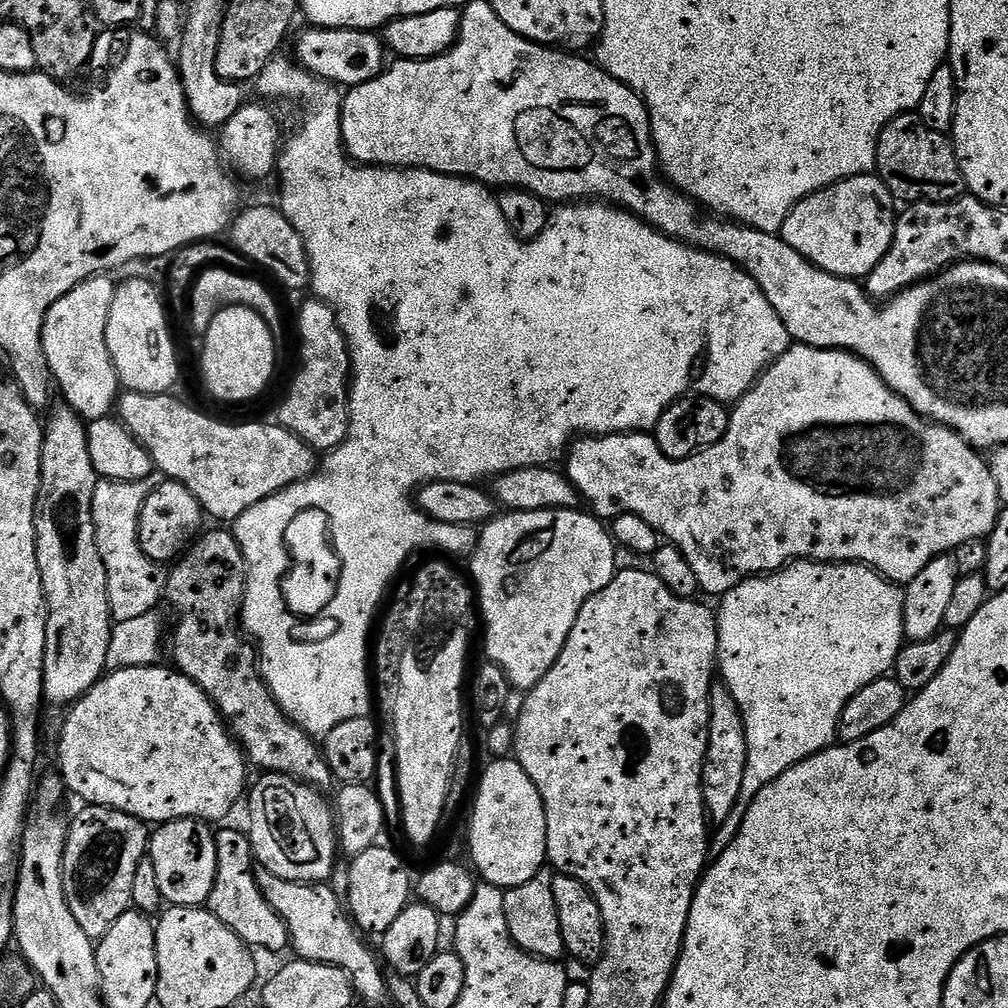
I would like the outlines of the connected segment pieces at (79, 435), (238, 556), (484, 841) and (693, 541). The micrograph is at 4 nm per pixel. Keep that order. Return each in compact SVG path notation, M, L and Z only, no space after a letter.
M57 403L56 409L53 407L47 413L44 424L44 445L42 446L42 470L40 471L40 489L36 499L36 549L38 550L38 570L42 570L42 586L46 590L46 602L48 603L48 621L46 622L46 658L44 659L44 698L50 705L64 704L71 706L76 701L81 700L92 687L99 682L101 676L105 675L108 663L106 654L110 650L110 634L114 623L110 614L110 602L108 601L108 579L106 578L106 566L102 566L102 554L98 554L96 545L96 531L94 530L94 514L92 513L92 503L94 502L94 490L98 483L98 477L94 470L94 462L90 458L88 449L88 429L85 421L80 415L69 408L67 404Z
M229 529L206 532L171 565L168 572L168 585L164 587L164 595L166 604L172 607L172 612L176 615L176 625L173 628L171 625L170 635L166 640L167 651L168 648L172 651L171 663L177 672L193 680L210 697L224 717L224 723L230 726L236 743L244 749L249 765L256 767L257 764L261 768L259 771L264 774L289 776L314 789L325 790L324 788L334 784L334 777L323 751L318 747L317 741L306 735L278 706L260 672L258 653L240 629L240 608L244 605L244 591L248 585L248 573L240 543Z
M496 758L491 762L493 764L486 765L481 776L479 773L474 788L468 844L472 847L471 863L479 879L495 888L507 890L522 886L522 882L530 882L530 878L537 876L545 867L548 859L546 810L542 794L538 794L538 786L530 782L530 774L522 770L515 758Z
M793 343L788 351L783 352L779 358L765 370L764 375L759 377L753 383L752 389L747 394L737 400L734 407L731 409L728 417L728 429L726 434L715 444L707 448L705 452L699 452L697 456L691 456L685 460L671 460L666 458L666 454L662 454L662 450L658 446L655 435L645 434L642 432L625 432L623 434L613 434L610 436L585 436L577 439L575 443L567 449L566 460L568 456L568 468L566 467L566 475L570 483L575 486L576 491L580 493L580 499L585 505L601 521L611 522L616 517L629 512L630 514L638 514L638 518L642 518L645 522L650 522L650 526L654 526L654 530L658 530L661 537L667 543L675 546L678 550L682 550L682 554L686 554L686 562L690 562L690 566L694 570L694 574L698 577L698 586L701 593L707 594L709 592L713 598L725 596L730 590L734 590L734 586L738 586L744 580L749 580L751 576L762 576L769 572L778 572L781 568L785 568L789 562L797 560L814 560L821 564L866 564L870 568L875 568L880 575L887 580L891 580L897 586L907 586L911 580L918 578L918 574L922 574L922 570L926 570L926 566L930 566L930 562L934 562L934 558L939 556L947 556L955 553L958 546L962 546L962 542L974 542L975 540L984 540L996 529L996 523L1000 517L1000 509L1002 507L1000 499L998 498L998 486L994 482L994 474L992 473L989 461L984 460L979 451L973 448L956 433L952 428L948 428L944 424L934 424L930 420L924 419L914 411L914 409L904 401L894 390L890 390L886 386L886 382L880 375L872 369L865 360L858 356L852 355L850 352L841 352L834 348L811 348L805 344Z

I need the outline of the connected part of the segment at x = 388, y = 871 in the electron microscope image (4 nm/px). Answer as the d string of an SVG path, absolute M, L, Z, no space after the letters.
M377 846L351 857L348 869L350 890L346 897L346 908L352 923L364 934L382 934L390 930L394 918L398 918L398 914L408 907L414 892L414 876L408 873L403 858L392 848Z

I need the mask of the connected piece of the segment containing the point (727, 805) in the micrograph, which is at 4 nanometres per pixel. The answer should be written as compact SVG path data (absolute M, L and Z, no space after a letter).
M723 682L713 683L710 702L710 722L708 723L708 759L704 761L704 807L707 815L717 825L730 818L730 810L742 794L742 778L746 775L746 726L744 715L740 713L738 702L730 694Z

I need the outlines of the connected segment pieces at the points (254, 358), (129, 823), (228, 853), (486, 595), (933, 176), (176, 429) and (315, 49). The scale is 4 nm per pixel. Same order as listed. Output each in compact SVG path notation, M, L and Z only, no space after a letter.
M223 308L210 322L202 340L204 353L200 356L200 368L204 371L204 384L212 391L214 399L240 404L243 400L252 400L263 394L264 387L271 382L272 375L276 372L278 341L272 337L266 322L262 322L258 313L249 308Z
M97 804L81 807L76 817L71 817L68 825L68 841L64 851L64 893L70 906L70 914L74 914L74 922L82 926L82 930L93 942L98 942L132 908L132 891L134 890L134 874L138 874L138 862L146 859L149 825L125 812L113 808L103 808Z
M236 828L219 829L216 832L216 845L218 846L218 874L214 878L214 890L210 890L210 898L206 905L208 911L215 914L218 922L222 922L230 930L234 930L234 934L238 934L238 938L253 950L265 948L268 952L280 952L283 948L287 949L290 944L288 927L286 922L282 922L280 915L272 909L270 902L266 902L266 898L258 886L256 881L258 865L256 855L252 853L252 843L247 831L240 829L239 832Z
M574 508L508 512L507 514L497 515L496 519L488 521L479 529L476 550L470 557L470 563L472 563L470 580L474 585L474 595L478 601L482 628L484 624L484 648L488 651L487 659L491 663L502 666L502 670L511 682L513 689L520 690L520 688L524 688L523 690L530 690L534 686L538 686L538 682L542 682L542 678L546 678L548 671L556 665L558 654L562 654L562 650L566 646L566 638L570 638L570 630L574 630L574 622L578 622L578 610L582 610L582 606L586 606L588 599L594 594L598 594L598 590L610 586L610 582L615 578L617 574L616 563L614 562L615 549L616 544L612 539L611 531L595 515Z
M916 114L895 116L884 127L878 138L875 175L900 202L943 202L956 200L966 192L951 139L938 130L930 130Z
M125 391L118 400L118 419L148 451L155 471L184 486L209 517L235 522L250 506L317 471L314 449L279 423L223 424L174 397Z
M309 27L295 37L296 56L299 67L310 75L326 80L333 86L355 86L370 82L379 76L386 67L386 45L379 35L372 30L358 28L317 28Z

